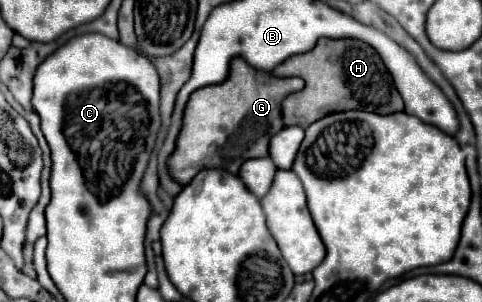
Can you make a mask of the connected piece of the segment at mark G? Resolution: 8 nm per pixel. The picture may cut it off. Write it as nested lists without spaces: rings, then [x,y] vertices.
[[[234,58],[230,76],[222,84],[200,88],[190,96],[176,150],[168,160],[172,178],[188,184],[204,168],[226,168],[238,174],[246,160],[268,156],[270,138],[284,128],[282,100],[302,88],[302,78],[278,78],[252,68],[242,58]]]

